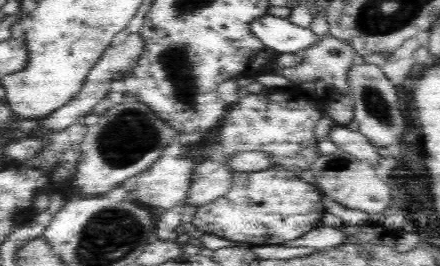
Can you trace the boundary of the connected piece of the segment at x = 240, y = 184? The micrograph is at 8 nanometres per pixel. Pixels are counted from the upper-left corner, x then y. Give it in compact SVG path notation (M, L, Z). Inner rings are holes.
M277 165L259 172L237 172L225 196L197 208L193 226L201 232L233 242L246 242L251 246L281 245L282 242L301 238L323 225L326 211L318 188L303 182L297 174Z

